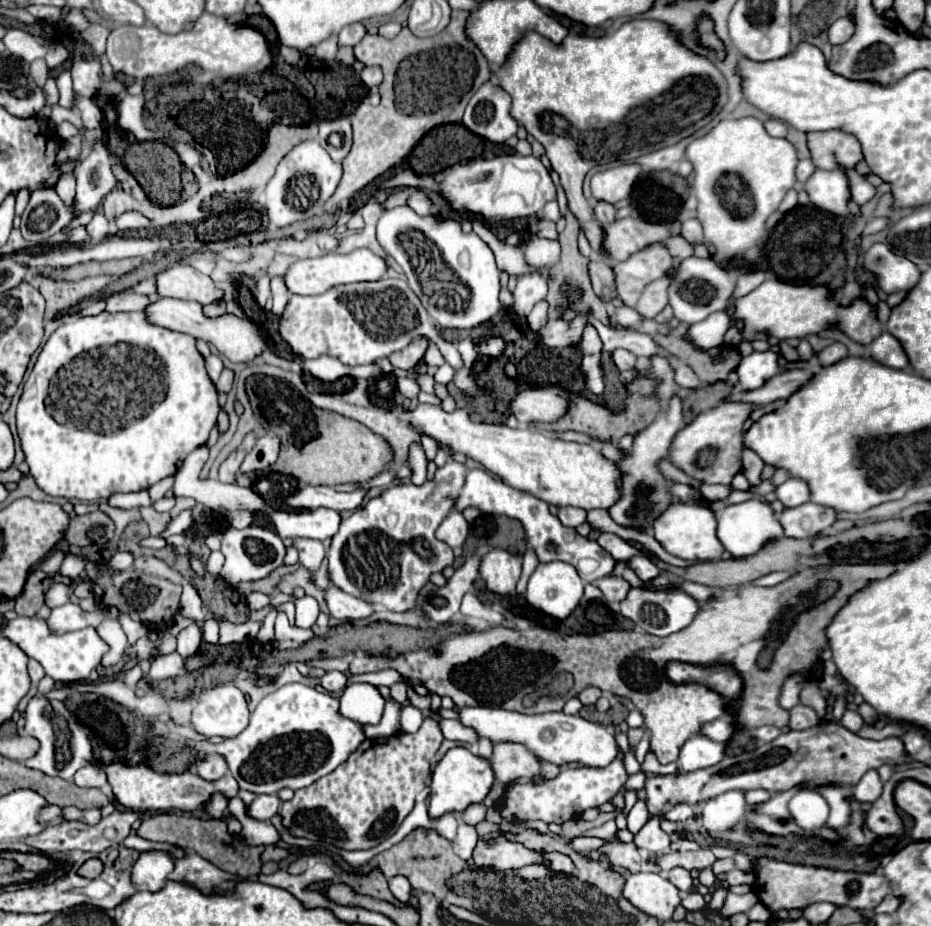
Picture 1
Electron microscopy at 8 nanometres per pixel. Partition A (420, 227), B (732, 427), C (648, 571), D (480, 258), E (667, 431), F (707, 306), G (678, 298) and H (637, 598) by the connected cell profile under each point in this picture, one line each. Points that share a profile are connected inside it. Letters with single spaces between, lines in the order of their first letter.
A D
B
C
E
F G
H

